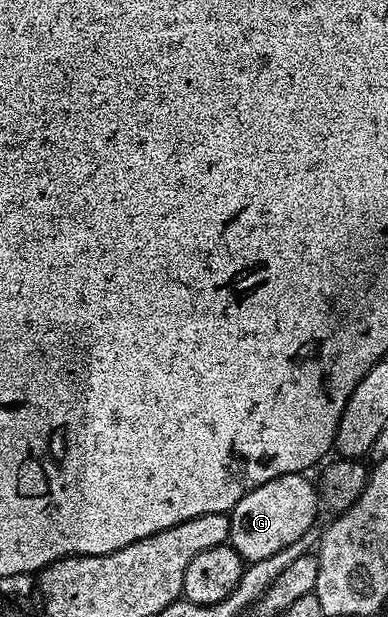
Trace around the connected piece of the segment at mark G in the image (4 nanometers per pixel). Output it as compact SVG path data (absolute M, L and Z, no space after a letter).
M297 472L284 474L280 478L272 478L272 482L264 482L256 486L228 514L230 518L230 547L240 554L243 562L268 558L276 554L276 550L284 550L291 542L296 542L305 532L315 527L314 519L320 513L320 492L310 481L309 475Z

